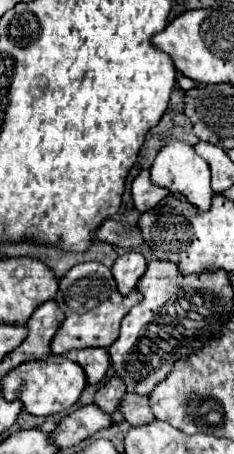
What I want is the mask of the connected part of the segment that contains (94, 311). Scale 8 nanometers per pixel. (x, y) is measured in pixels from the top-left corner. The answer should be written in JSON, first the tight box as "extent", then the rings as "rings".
{"extent":[51,263,143,355],"rings":[[[81,263],[75,265],[61,281],[57,291],[57,305],[63,311],[65,319],[57,331],[57,335],[51,341],[51,353],[53,355],[65,355],[73,349],[87,349],[87,347],[109,347],[117,335],[119,325],[123,317],[141,301],[143,295],[139,291],[131,291],[129,295],[121,295],[117,291],[115,279],[111,275],[111,269],[101,263]]]}

